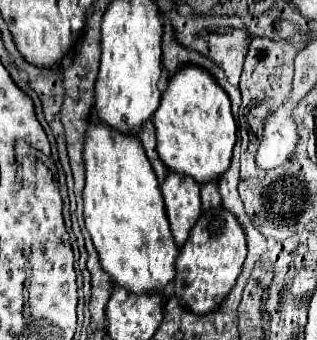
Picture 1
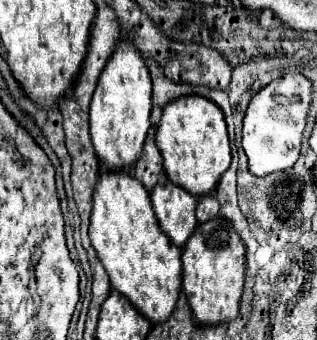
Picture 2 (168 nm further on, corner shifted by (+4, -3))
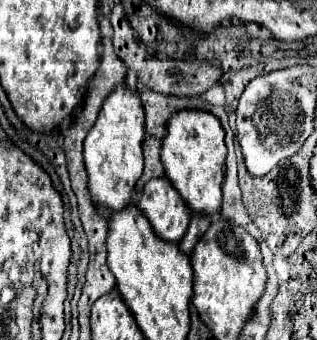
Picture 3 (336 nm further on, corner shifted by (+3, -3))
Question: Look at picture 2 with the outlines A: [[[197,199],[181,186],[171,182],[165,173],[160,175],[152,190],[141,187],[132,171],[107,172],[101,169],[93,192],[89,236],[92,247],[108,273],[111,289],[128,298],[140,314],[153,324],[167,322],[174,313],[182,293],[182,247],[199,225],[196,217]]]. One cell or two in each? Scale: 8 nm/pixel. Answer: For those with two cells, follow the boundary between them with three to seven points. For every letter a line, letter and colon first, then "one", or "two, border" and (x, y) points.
A: two, border (149, 191), (148, 198), (151, 202), (157, 224), (163, 233), (181, 248)

